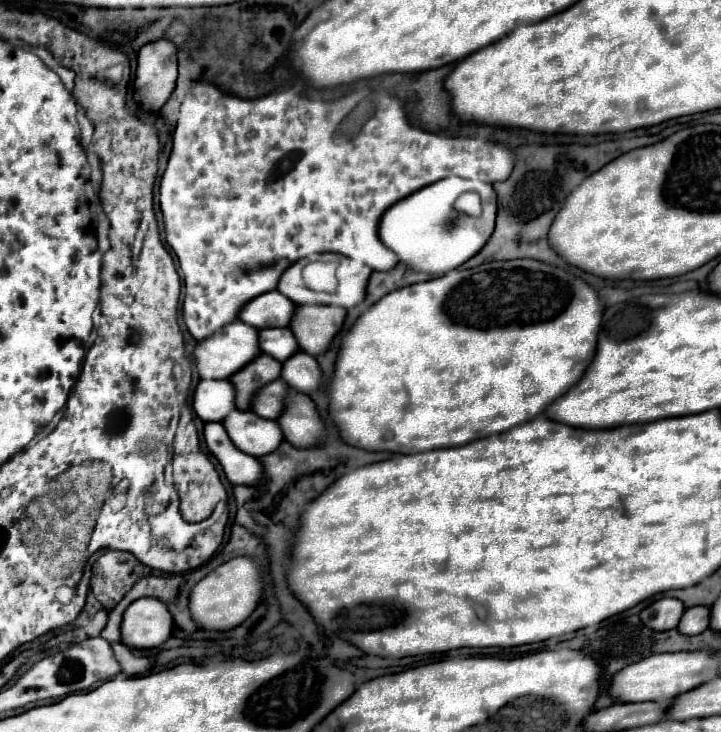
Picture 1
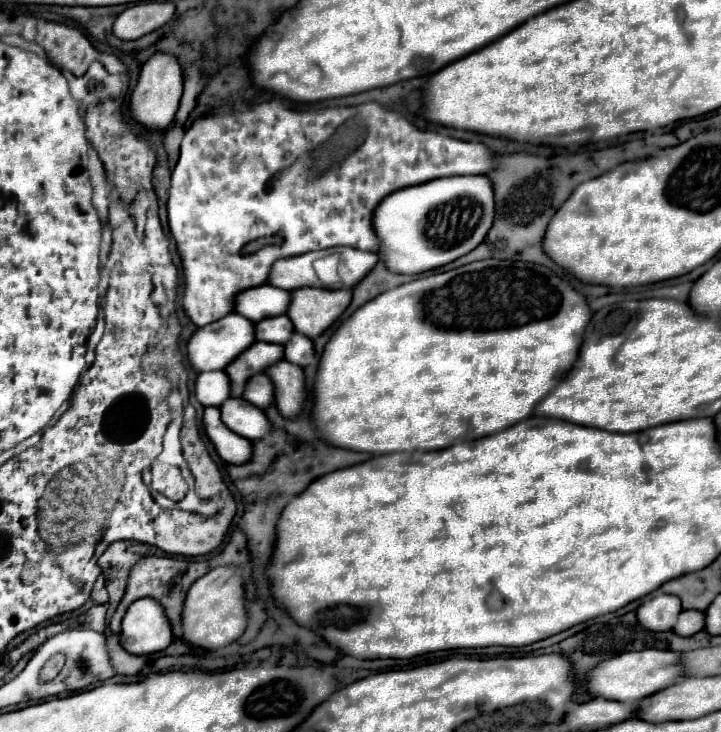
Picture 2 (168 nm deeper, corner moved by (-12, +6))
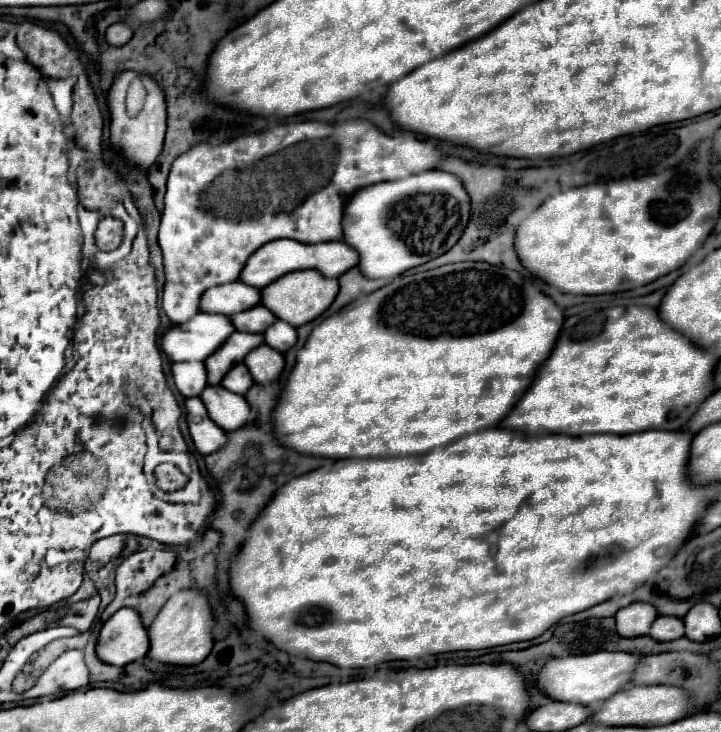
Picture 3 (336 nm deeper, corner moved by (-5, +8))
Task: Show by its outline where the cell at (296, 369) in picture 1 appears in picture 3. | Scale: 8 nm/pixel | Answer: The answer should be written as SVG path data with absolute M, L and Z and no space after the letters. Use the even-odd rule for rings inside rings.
M277 319L277 321L273 323L273 327L269 327L269 331L263 333L263 337L265 337L265 343L267 343L269 347L285 353L287 349L291 349L291 347L295 345L295 341L297 341L297 331L295 331L295 327L291 327L289 323Z

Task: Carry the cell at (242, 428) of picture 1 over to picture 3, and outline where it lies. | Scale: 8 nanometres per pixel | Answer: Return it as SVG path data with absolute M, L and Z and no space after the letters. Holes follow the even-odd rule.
M209 385L199 397L205 403L209 417L223 431L235 431L247 423L251 409L243 395L233 395L231 391L225 391L225 387L221 385L217 387Z

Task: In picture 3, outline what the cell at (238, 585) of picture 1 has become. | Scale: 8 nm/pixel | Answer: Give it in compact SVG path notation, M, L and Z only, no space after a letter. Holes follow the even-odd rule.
M195 589L179 591L163 605L159 615L147 629L151 643L147 657L151 661L159 661L165 665L181 665L181 667L197 665L211 653L213 647L211 627L213 627L213 615L209 611L209 603L205 595Z

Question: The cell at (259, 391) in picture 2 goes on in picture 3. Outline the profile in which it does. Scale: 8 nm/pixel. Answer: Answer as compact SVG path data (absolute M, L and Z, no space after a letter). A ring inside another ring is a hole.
M237 363L227 371L221 385L237 395L245 395L249 391L249 387L253 385L253 377L249 375L249 369L243 363Z

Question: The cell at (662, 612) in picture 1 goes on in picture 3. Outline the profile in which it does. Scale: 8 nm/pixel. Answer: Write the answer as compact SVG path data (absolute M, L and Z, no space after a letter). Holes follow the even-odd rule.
M633 603L625 609L619 609L615 615L617 633L623 637L641 637L647 635L651 623L657 619L657 611L649 603Z

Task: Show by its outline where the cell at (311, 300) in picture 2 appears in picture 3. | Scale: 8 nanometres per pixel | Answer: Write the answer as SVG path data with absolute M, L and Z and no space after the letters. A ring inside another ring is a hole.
M295 271L293 275L285 275L285 279L279 279L279 283L269 283L269 287L261 291L261 305L269 307L269 311L273 311L277 319L299 327L319 317L333 303L337 293L337 279L325 279L319 271Z

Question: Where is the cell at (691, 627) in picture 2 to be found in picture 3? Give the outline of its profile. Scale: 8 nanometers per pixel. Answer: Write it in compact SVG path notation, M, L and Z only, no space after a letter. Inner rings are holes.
M659 617L653 621L653 627L649 629L649 637L657 639L657 641L675 641L679 637L683 637L685 633L685 625L681 619L677 617Z

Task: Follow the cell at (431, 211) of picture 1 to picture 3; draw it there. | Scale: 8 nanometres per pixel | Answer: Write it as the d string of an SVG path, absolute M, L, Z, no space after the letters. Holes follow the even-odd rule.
M433 169L397 181L383 181L377 185L363 187L361 191L355 191L349 197L349 203L345 203L345 215L341 225L343 241L359 253L357 267L361 269L361 273L367 279L389 279L447 253L461 237L463 229L467 227L467 221L469 221L469 195L463 189L461 181L451 173Z

